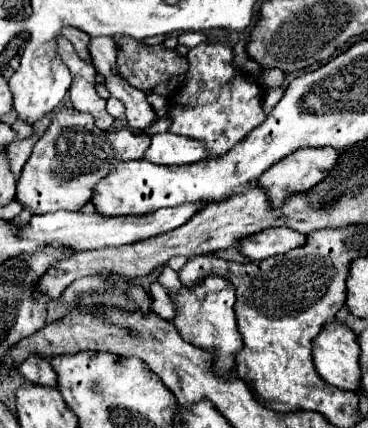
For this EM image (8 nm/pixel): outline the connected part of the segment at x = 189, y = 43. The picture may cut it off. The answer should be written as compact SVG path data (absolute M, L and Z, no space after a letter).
M182 33L182 35L178 35L178 43L186 45L186 47L196 47L204 39L206 39L204 33Z

